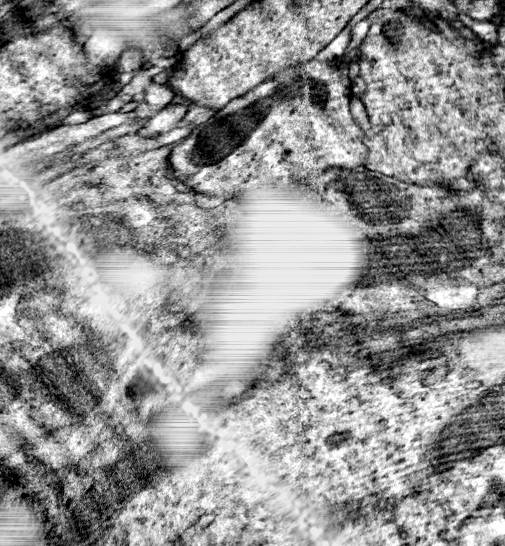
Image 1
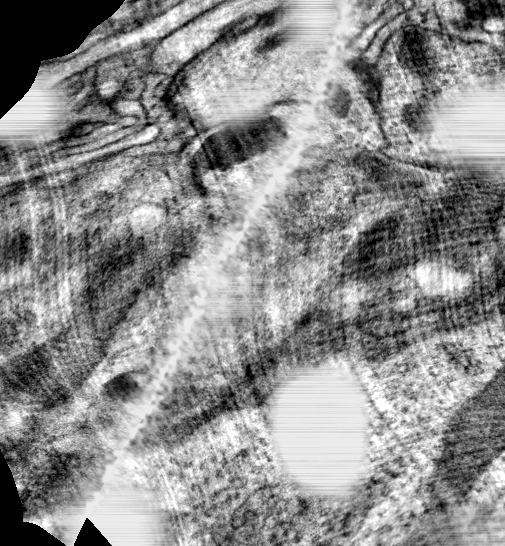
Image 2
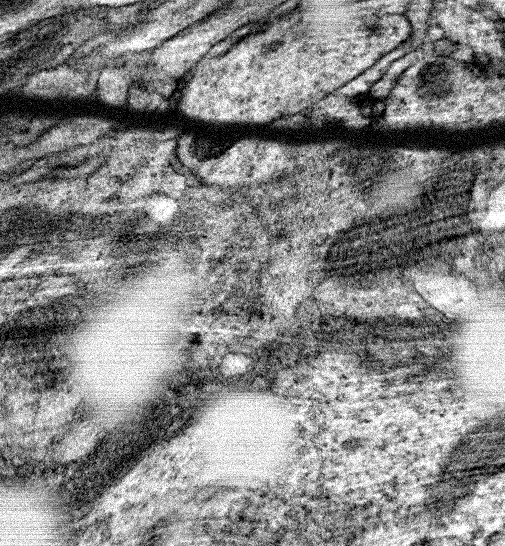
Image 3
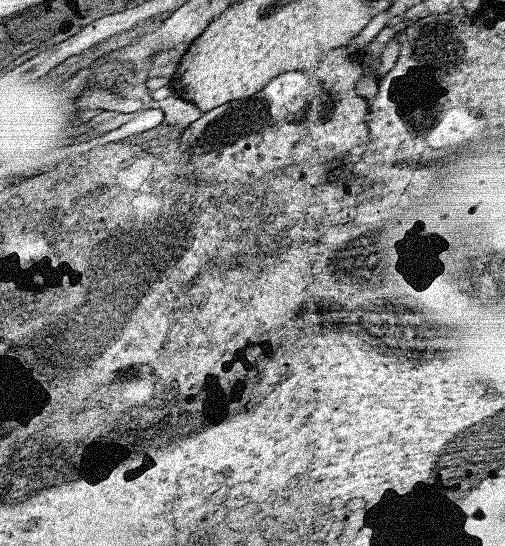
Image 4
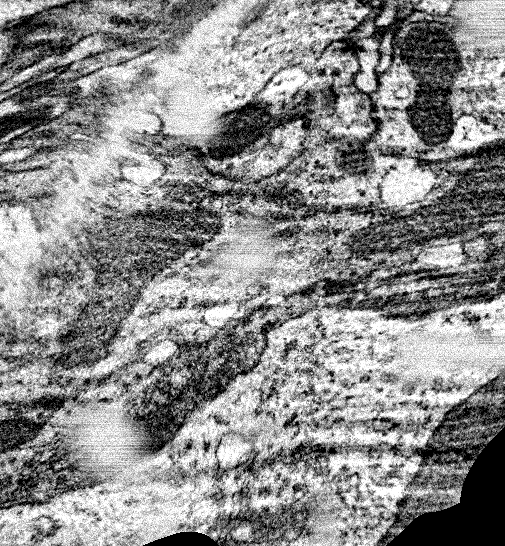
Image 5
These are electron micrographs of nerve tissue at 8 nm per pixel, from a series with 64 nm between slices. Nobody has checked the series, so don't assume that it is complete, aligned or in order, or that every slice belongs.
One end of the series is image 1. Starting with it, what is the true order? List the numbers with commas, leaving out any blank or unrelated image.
1, 3, 2, 4, 5

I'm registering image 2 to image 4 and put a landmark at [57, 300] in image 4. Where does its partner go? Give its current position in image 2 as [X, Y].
[37, 332]

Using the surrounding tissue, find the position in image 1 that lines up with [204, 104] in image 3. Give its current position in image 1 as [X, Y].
[204, 62]

